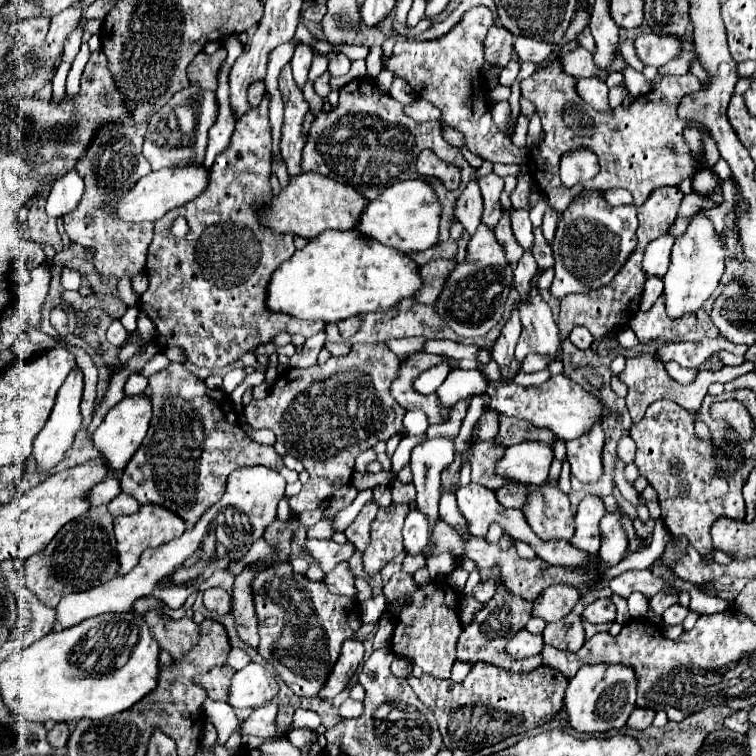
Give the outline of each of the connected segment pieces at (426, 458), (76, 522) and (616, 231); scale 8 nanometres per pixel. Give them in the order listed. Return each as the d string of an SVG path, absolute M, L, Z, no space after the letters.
M448 438L426 440L412 448L410 468L416 486L416 506L430 518L438 518L440 472L454 460L454 442Z
M94 506L82 516L68 522L56 538L38 554L30 556L24 562L24 580L30 590L36 592L36 596L46 606L58 606L58 602L72 594L90 590L94 586L100 586L116 576L120 576L120 560L116 550L116 538L114 538L114 526L112 516L108 514L106 506Z
M584 190L572 206L562 212L558 222L554 246L554 282L550 286L550 296L564 298L572 292L588 294L606 286L616 272L620 270L622 262L634 250L634 234L638 228L636 220L636 206L610 206L602 192L588 192Z

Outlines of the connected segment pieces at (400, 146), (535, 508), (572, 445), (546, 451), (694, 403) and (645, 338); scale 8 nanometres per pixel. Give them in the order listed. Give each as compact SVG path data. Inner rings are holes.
M358 78L342 86L338 106L332 112L314 118L306 138L306 150L302 154L302 170L318 172L342 184L350 184L362 196L376 200L384 192L384 188L392 186L392 178L404 180L404 160L414 160L416 154L420 154L424 149L434 150L444 160L454 162L456 166L462 168L462 186L458 190L445 190L443 194L441 183L430 181L444 208L439 226L440 238L437 244L439 245L450 238L450 226L452 222L456 222L454 216L456 198L458 194L462 194L466 184L478 176L478 168L470 166L464 154L442 138L438 120L424 124L414 122L410 116L402 112L400 102L396 102L392 96L384 96L378 92L374 80Z
M530 486L528 502L522 506L528 524L542 540L568 540L574 536L574 514L570 500L556 486Z
M594 426L594 430L590 430L590 436L586 438L566 442L566 454L572 466L572 474L586 484L598 482L604 472L602 450L604 450L604 430L600 426Z
M522 442L508 446L496 462L496 476L504 480L542 484L548 478L552 464L552 446L542 442Z
M640 354L640 356L630 356L630 358L626 358L626 368L624 368L624 372L622 372L618 378L628 386L626 406L628 406L628 410L630 410L632 420L634 420L634 422L640 422L640 420L644 418L646 408L648 408L652 402L656 402L656 400L672 400L672 402L680 404L684 409L693 412L697 411L701 406L703 398L708 393L708 388L711 384L716 382L725 384L738 376L752 371L754 366L755 364L753 362L746 360L740 366L724 366L724 368L718 370L718 372L702 370L702 372L698 374L698 378L695 378L692 383L684 386L684 384L672 380L672 378L668 376L666 368L664 368L660 362L654 362L654 356L652 356L652 354Z
M660 296L648 312L638 312L630 320L628 326L636 332L636 336L642 344L648 344L656 338L670 340L678 334L686 334L696 327L696 323L696 318L692 314L682 316L682 322L670 322L670 318L666 318L666 312L662 306L662 296Z

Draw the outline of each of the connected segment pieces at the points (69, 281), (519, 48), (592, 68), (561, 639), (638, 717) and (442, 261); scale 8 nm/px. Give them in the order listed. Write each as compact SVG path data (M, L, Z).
M66 266L66 268L62 270L62 274L60 274L62 288L66 288L66 290L78 290L78 288L80 288L80 280L82 280L80 272L74 270L74 268L68 268L68 266Z
M518 36L514 40L514 52L518 54L520 62L536 62L538 64L552 52L552 44Z
M576 48L572 52L568 52L566 56L562 56L562 64L564 64L564 70L578 76L578 78L600 78L600 80L606 80L610 70L604 72L600 68L596 68L594 60L592 60L592 54L586 50L586 48Z
M570 612L566 618L548 624L544 628L544 642L558 650L576 652L584 644L584 626L580 616Z
M636 708L632 714L630 714L630 718L628 718L628 728L634 728L634 730L644 730L644 728L648 728L650 724L652 724L652 720L654 720L654 716L656 716L656 712L654 710L644 710L644 708Z
M438 258L438 260L424 264L422 266L422 278L426 278L426 286L422 286L422 290L414 298L422 304L432 306L440 298L448 276L456 268L454 264L456 264L456 260L446 260L446 258Z

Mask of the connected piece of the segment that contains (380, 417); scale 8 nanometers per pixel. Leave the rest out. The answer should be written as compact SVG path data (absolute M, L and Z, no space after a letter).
M354 344L342 358L330 358L324 366L312 368L286 368L272 384L270 394L264 400L252 400L246 408L246 420L252 428L268 428L276 434L278 442L286 446L288 454L300 460L310 474L300 494L288 498L294 512L306 512L328 502L336 490L346 486L354 474L354 460L360 452L372 448L380 440L388 440L392 434L402 432L404 408L390 396L390 382L398 372L400 358L386 344Z

